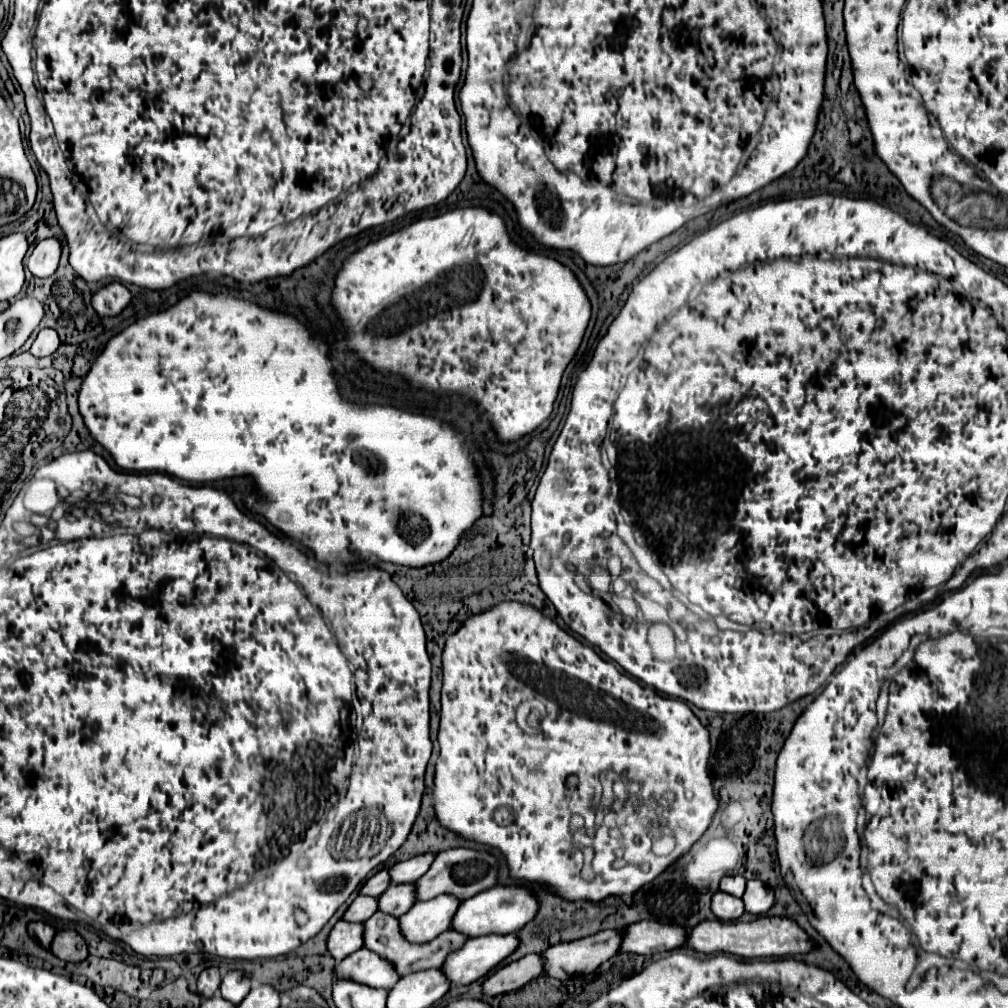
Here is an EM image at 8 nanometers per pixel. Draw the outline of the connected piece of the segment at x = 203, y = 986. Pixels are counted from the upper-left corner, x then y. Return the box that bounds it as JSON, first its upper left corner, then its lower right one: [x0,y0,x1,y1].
[198,968,220,998]

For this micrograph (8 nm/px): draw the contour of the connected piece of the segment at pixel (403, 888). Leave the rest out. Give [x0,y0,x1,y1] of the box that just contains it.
[378,884,416,918]

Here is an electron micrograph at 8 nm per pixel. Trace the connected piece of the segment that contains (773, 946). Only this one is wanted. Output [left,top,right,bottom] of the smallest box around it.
[684,918,812,958]

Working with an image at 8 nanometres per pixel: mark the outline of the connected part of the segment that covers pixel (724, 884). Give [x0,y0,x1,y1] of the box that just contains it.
[720,876,746,898]

